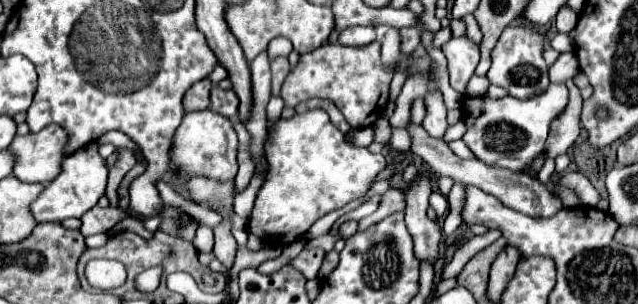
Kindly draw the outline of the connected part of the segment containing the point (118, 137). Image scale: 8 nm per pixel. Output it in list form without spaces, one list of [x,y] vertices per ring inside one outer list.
[[[109,131],[105,133],[103,136],[101,136],[101,138],[99,138],[98,143],[111,143],[116,148],[127,148],[128,150],[131,150],[133,154],[135,154],[135,157],[139,162],[142,162],[144,166],[147,166],[147,162],[145,158],[143,158],[143,155],[141,154],[141,150],[139,150],[139,147],[127,135],[123,134],[122,132]]]

